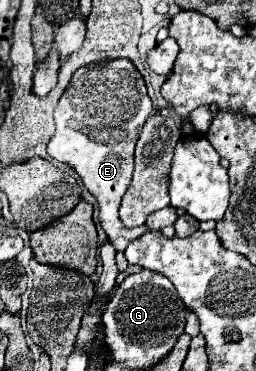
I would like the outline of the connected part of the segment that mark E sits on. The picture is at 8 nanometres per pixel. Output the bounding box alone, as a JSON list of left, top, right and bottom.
[48,58,152,252]

